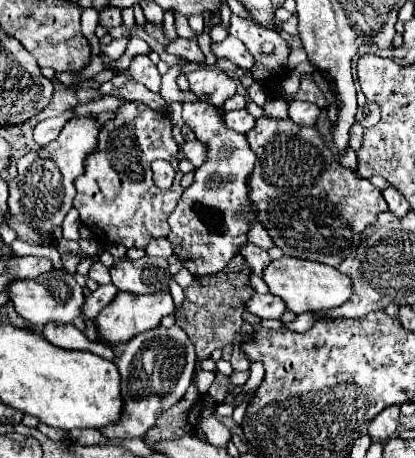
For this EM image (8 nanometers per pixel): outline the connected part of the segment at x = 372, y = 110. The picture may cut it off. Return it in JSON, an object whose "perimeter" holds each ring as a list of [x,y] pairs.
{"perimeter":[[[356,81],[356,91],[358,91],[358,115],[356,115],[356,121],[368,129],[368,127],[374,127],[380,119],[380,111],[378,111],[378,105],[368,101],[362,93],[362,89],[358,87],[358,81]]]}

